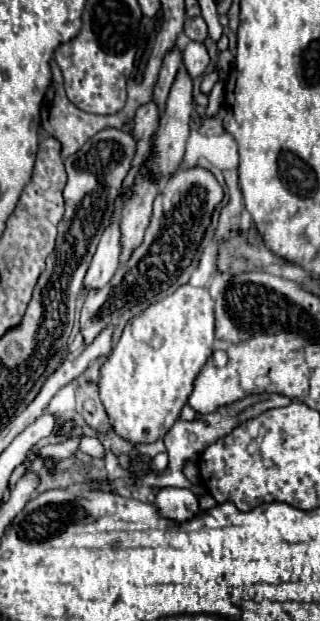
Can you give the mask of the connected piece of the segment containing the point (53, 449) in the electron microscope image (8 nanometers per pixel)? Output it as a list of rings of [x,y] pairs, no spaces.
[[[71,436],[63,442],[57,442],[57,444],[49,444],[45,448],[41,448],[41,456],[51,456],[51,458],[57,458],[57,460],[63,460],[63,458],[69,458],[73,456],[77,450],[79,450],[79,440],[81,436]]]

